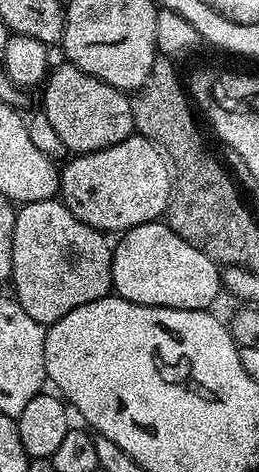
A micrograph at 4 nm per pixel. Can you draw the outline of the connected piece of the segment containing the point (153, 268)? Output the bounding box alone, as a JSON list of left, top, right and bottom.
[112,221,223,310]

